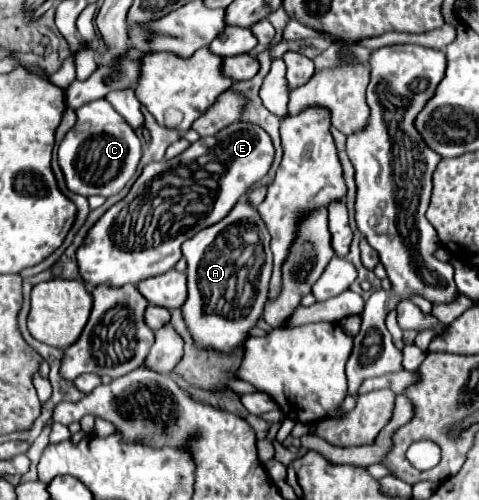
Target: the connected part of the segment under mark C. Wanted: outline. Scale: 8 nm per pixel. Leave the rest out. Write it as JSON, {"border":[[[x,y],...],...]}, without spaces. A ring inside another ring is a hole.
{"border":[[[95,100],[77,110],[75,126],[65,134],[59,146],[59,166],[65,176],[65,184],[71,192],[81,196],[113,196],[135,174],[141,158],[141,140],[135,136],[127,120],[105,100]]]}

